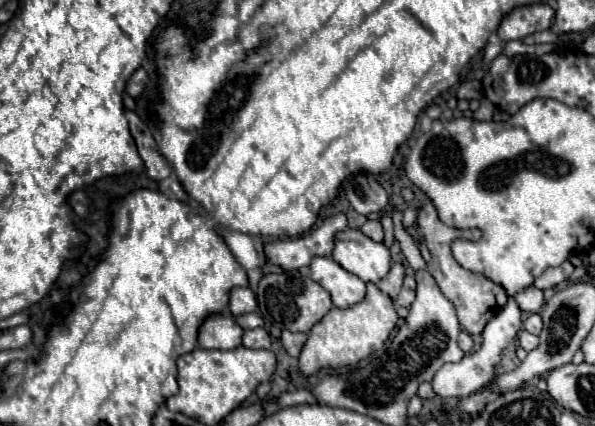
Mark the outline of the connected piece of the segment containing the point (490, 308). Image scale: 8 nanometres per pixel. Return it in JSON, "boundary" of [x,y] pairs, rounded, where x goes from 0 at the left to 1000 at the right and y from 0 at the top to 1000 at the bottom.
{"boundary":[[[716,472],[709,481],[709,491],[703,495],[703,538],[713,556],[713,570],[723,589],[723,608],[716,608],[719,617],[719,636],[723,646],[733,655],[739,683],[763,711],[766,730],[770,730],[770,754],[773,763],[790,782],[790,786],[807,786],[813,763],[850,716],[854,707],[854,692],[850,683],[827,664],[824,655],[803,646],[803,641],[793,641],[793,636],[783,636],[776,631],[763,603],[760,603],[760,589],[756,589],[756,570],[766,561],[766,556],[780,556],[780,547],[773,538],[763,538],[763,533],[753,533],[746,528],[739,514],[736,514],[736,500],[729,491],[729,481],[723,472]]]}

